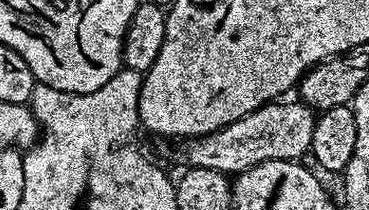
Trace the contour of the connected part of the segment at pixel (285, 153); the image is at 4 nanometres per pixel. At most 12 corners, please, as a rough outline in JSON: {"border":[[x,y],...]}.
{"border":[[277,100],[184,150],[188,166],[235,176],[303,159],[316,114]]}

